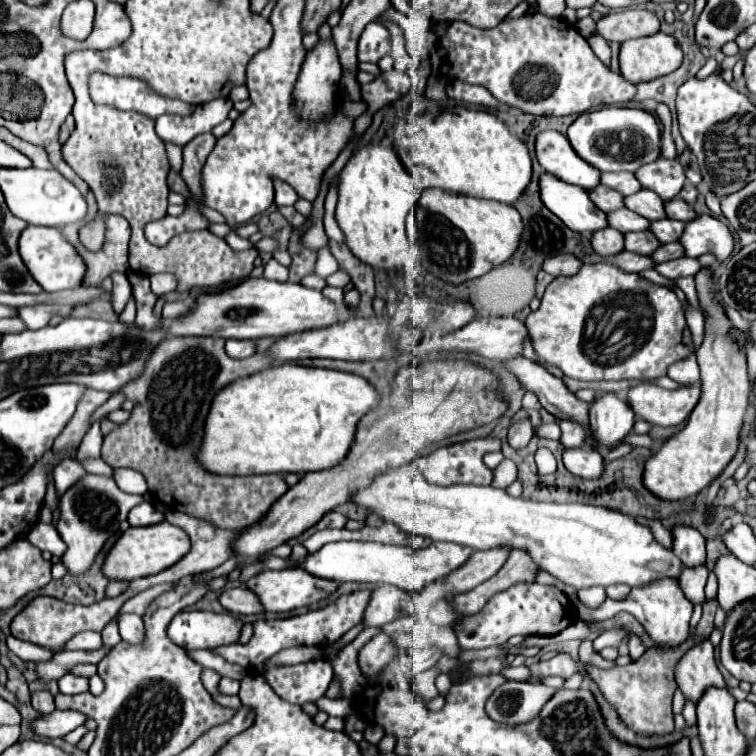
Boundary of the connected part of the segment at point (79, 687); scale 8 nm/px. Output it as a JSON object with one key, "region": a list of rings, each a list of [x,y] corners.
{"region":[[[66,674],[58,680],[58,687],[63,694],[79,694],[89,690],[87,678],[79,678],[72,674]]]}

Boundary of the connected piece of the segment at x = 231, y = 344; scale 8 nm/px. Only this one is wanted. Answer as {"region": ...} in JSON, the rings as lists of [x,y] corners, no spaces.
{"region":[[[227,340],[225,352],[231,358],[249,358],[257,352],[257,340]]]}

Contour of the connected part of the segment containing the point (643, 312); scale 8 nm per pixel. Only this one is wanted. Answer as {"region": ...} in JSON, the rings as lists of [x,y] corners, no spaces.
{"region":[[[607,262],[583,264],[571,278],[555,278],[541,298],[541,308],[531,312],[525,324],[539,358],[577,380],[653,380],[665,376],[671,364],[687,358],[695,350],[683,306],[675,292]]]}

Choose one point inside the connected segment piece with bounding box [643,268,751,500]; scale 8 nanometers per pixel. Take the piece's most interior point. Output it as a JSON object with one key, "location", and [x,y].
{"location":[689,461]}

